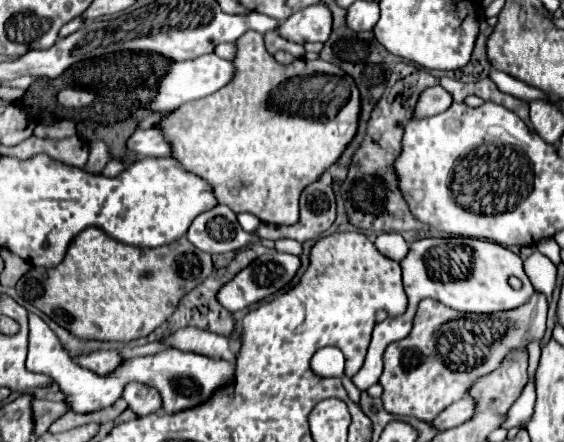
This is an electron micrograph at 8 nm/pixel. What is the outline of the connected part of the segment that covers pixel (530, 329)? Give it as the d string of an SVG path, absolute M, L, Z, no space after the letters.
M534 292L532 300L524 306L514 308L512 312L498 312L490 316L462 314L432 298L424 298L418 306L412 332L404 340L388 344L384 352L384 372L380 376L380 386L384 388L382 392L384 410L394 416L412 416L424 422L434 420L444 408L458 402L468 392L476 376L484 376L484 372L492 372L492 368L500 364L500 360L508 354L508 350L528 346L530 340L542 340L546 330L546 312L548 312L546 296L538 292Z

